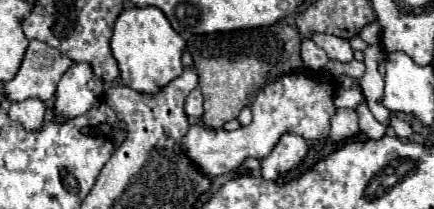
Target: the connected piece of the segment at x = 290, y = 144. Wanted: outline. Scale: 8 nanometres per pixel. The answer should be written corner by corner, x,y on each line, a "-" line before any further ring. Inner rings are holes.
284,132
284,136
280,136
270,156
262,160
262,178
276,180
280,174
298,166
306,152
308,146
302,136
296,136
294,132

